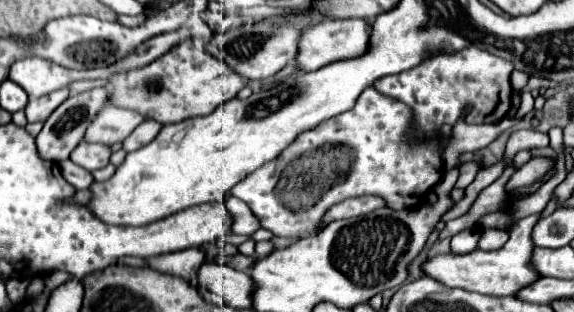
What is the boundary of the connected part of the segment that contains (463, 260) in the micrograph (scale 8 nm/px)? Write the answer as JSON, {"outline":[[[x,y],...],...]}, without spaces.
{"outline":[[[540,212],[532,214],[528,218],[518,220],[510,228],[510,240],[506,242],[504,248],[484,252],[484,250],[472,250],[468,254],[438,254],[434,258],[428,258],[422,264],[422,272],[438,282],[442,282],[448,288],[462,288],[468,292],[478,292],[478,294],[488,294],[488,296],[514,296],[518,288],[524,288],[530,284],[530,280],[536,280],[538,274],[530,268],[530,256],[534,244],[530,244],[530,232],[534,224],[540,220]]]}

